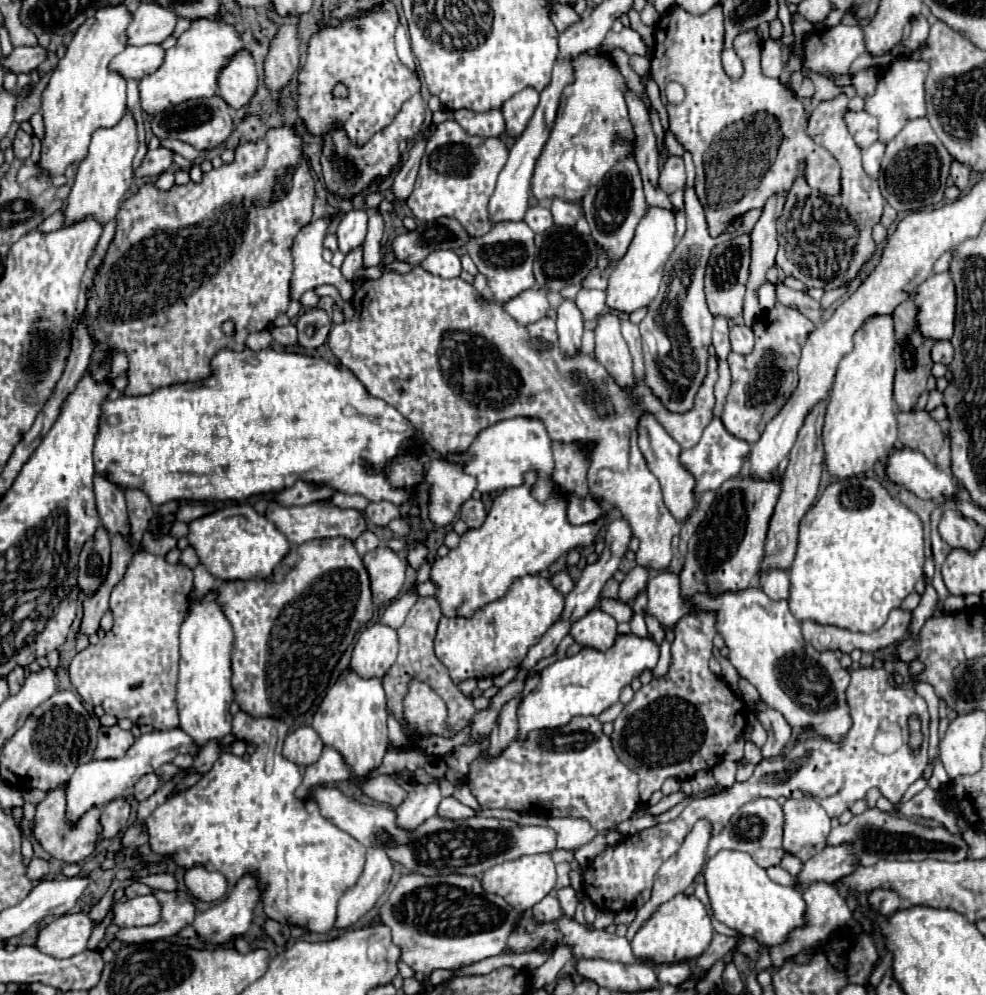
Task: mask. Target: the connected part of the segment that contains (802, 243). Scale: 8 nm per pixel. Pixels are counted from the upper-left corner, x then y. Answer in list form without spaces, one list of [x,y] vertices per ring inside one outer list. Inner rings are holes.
[[[840,94],[832,100],[820,102],[808,120],[808,136],[830,150],[842,168],[842,194],[838,198],[818,198],[812,194],[801,172],[790,188],[784,214],[778,220],[778,256],[776,264],[784,270],[784,276],[794,276],[810,288],[834,290],[856,278],[864,262],[874,254],[872,226],[880,222],[884,198],[878,190],[878,182],[862,168],[862,150],[854,142],[844,114],[848,112],[848,96]],[[790,222],[794,234],[790,234]]]

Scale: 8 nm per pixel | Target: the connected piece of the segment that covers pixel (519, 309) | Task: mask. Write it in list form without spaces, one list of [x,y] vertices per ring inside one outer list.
[[[530,288],[526,290],[526,294],[518,294],[518,298],[514,298],[514,302],[506,302],[504,310],[522,324],[530,324],[530,322],[538,322],[540,318],[544,318],[548,314],[548,298],[546,292],[540,288]]]

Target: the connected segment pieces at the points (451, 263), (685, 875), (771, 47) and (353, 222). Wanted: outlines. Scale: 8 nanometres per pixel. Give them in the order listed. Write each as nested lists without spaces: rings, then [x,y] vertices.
[[[434,250],[434,254],[428,254],[428,258],[420,262],[420,266],[440,278],[456,278],[462,272],[460,258],[452,250]]]
[[[704,818],[698,820],[698,822],[694,824],[694,828],[688,832],[688,836],[684,838],[684,844],[680,846],[680,850],[660,866],[660,870],[658,870],[658,874],[656,874],[656,886],[652,888],[652,898],[650,898],[650,902],[644,904],[644,908],[638,910],[636,920],[628,926],[628,934],[626,934],[628,938],[632,938],[632,936],[636,934],[636,930],[642,926],[642,922],[644,922],[662,902],[670,900],[674,894],[684,892],[684,890],[692,884],[692,880],[698,876],[698,872],[702,870],[702,864],[704,864],[704,860],[706,860],[706,850],[708,850],[708,840],[710,840],[710,836],[712,836],[712,824],[710,824],[708,820],[704,820]]]
[[[768,38],[762,50],[762,74],[768,78],[780,78],[782,70],[784,70],[784,62],[782,62],[780,44],[774,38]]]
[[[350,210],[342,216],[336,236],[338,236],[338,250],[348,254],[354,246],[360,246],[366,238],[366,224],[368,214],[364,210]]]

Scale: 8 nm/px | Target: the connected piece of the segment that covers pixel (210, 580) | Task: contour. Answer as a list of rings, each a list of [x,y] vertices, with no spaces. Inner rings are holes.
[[[198,564],[194,568],[194,594],[192,594],[192,600],[198,598],[198,594],[206,594],[206,590],[210,590],[212,586],[216,586],[214,576],[204,568],[204,564]]]

